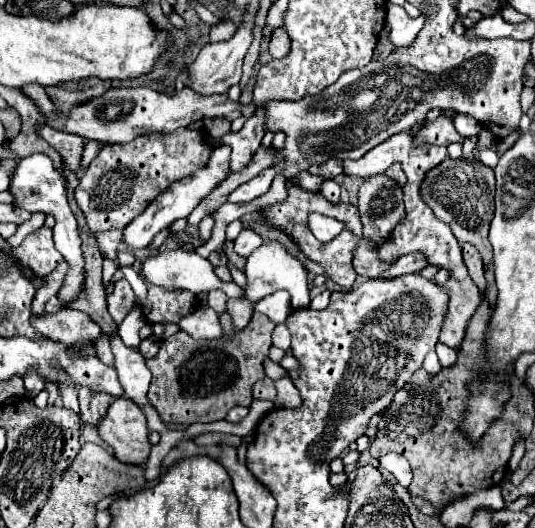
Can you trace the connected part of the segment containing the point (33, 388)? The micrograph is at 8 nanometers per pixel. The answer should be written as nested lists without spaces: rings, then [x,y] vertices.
[[[30,371],[23,379],[25,386],[25,396],[33,398],[44,389],[44,382],[37,375],[36,371]]]

